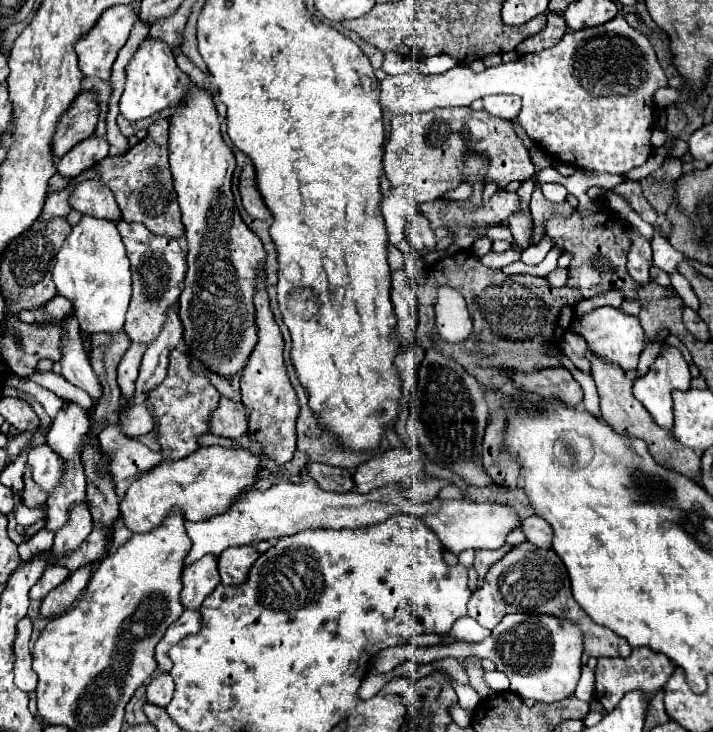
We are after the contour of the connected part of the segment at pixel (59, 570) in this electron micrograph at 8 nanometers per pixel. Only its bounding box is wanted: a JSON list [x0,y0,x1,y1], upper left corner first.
[31,565,71,601]

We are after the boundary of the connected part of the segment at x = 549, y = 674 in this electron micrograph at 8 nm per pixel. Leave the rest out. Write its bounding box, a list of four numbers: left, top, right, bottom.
[373,615,583,703]

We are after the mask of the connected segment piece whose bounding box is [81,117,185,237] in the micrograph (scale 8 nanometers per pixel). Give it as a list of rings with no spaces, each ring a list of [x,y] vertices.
[[[157,119],[147,129],[147,137],[125,155],[107,157],[81,175],[83,179],[95,177],[109,189],[113,189],[123,211],[123,221],[143,223],[155,235],[183,237],[185,229],[181,223],[181,209],[177,203],[177,193],[173,191],[173,177],[169,171],[169,119]]]

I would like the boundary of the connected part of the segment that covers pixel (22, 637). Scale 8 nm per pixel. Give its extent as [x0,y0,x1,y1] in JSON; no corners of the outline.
[15,617,37,693]

